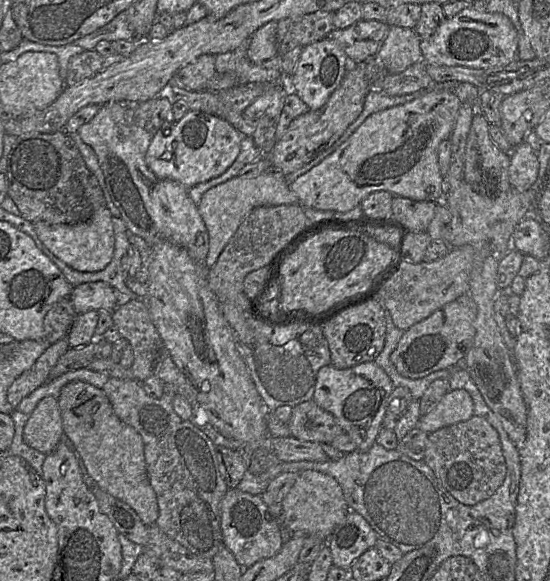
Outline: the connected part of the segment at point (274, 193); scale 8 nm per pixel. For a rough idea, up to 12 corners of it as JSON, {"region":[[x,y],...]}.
{"region":[[283,174],[237,175],[203,194],[206,268],[252,209],[298,203]]}

